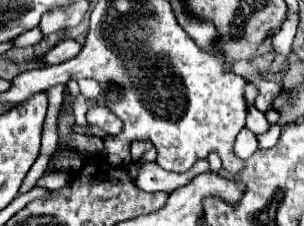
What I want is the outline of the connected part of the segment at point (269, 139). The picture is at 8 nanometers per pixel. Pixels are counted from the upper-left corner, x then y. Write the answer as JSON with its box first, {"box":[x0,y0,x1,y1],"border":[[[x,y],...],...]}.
{"box":[256,124,280,149],"border":[[[274,124],[274,126],[270,126],[264,134],[260,134],[260,136],[256,136],[258,138],[258,148],[260,149],[269,149],[278,142],[278,132],[280,132],[280,128]]]}

